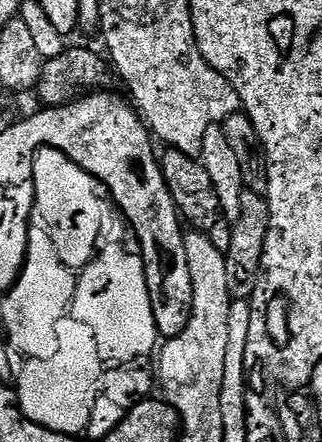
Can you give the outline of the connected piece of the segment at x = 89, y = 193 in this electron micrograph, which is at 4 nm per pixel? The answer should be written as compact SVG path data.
M43 149L36 153L34 159L34 187L36 188L36 205L32 208L30 225L47 231L52 225L52 189L54 197L62 195L64 209L72 211L70 215L84 215L84 221L90 219L94 223L94 239L130 239L130 226L123 216L114 219L110 215L122 215L116 202L112 200L106 186L97 177L90 175L82 167L78 167L65 153L57 149Z

